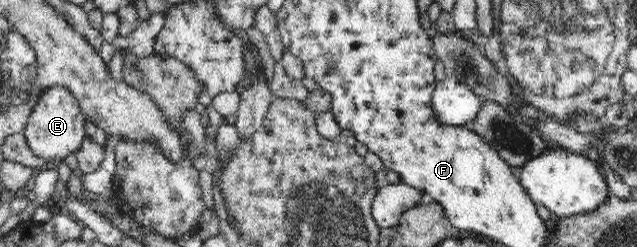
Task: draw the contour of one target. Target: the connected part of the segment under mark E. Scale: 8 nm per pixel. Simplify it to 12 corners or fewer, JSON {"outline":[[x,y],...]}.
{"outline":[[48,89],[25,124],[30,151],[62,161],[83,146],[69,89]]}

